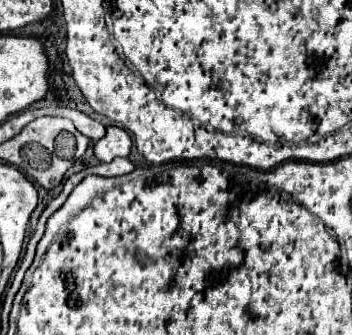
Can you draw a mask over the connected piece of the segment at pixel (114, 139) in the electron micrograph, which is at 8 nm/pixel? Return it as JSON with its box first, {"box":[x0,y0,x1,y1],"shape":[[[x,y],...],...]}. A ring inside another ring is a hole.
{"box":[95,126,131,162],"shape":[[[109,126],[107,134],[95,142],[95,156],[101,162],[111,162],[117,156],[127,158],[131,152],[131,138],[123,128],[117,126]]]}

